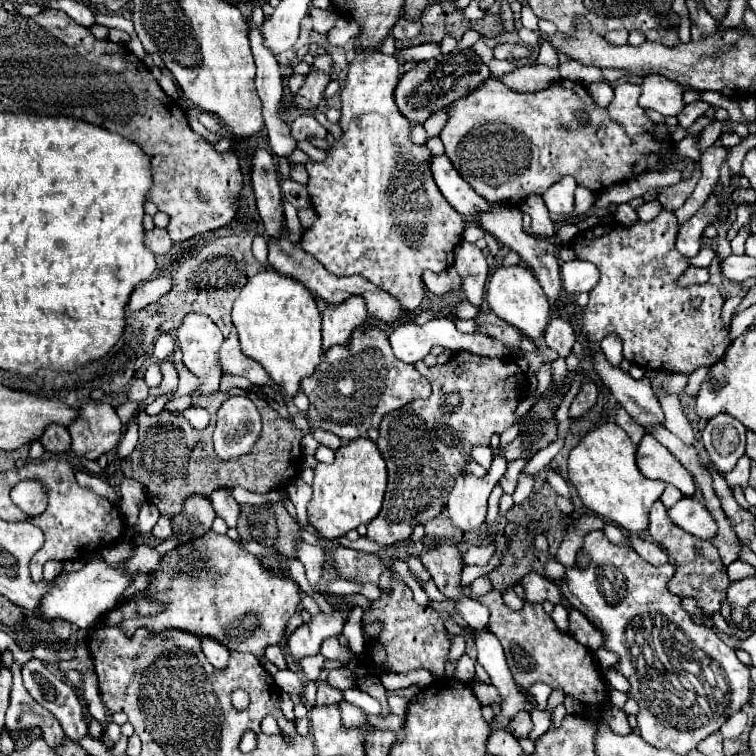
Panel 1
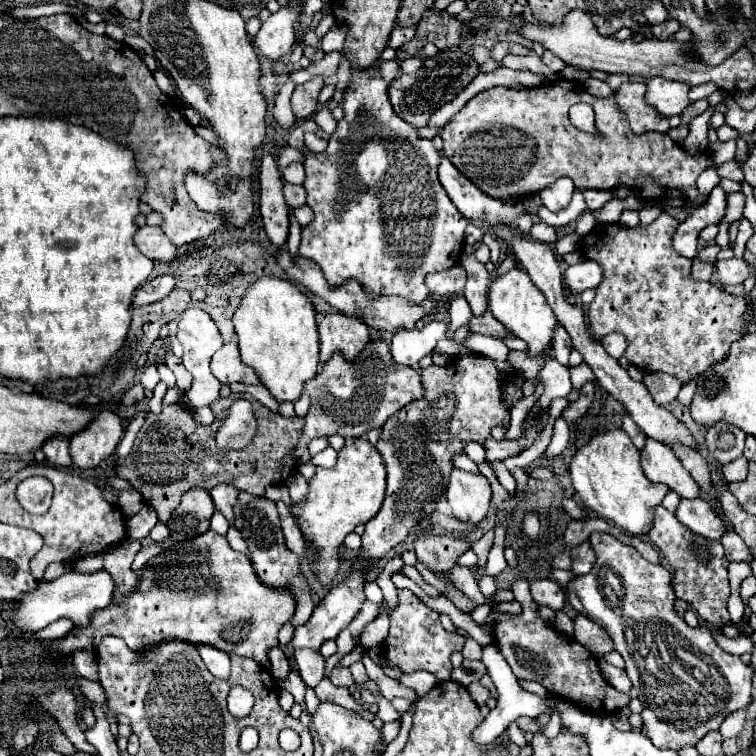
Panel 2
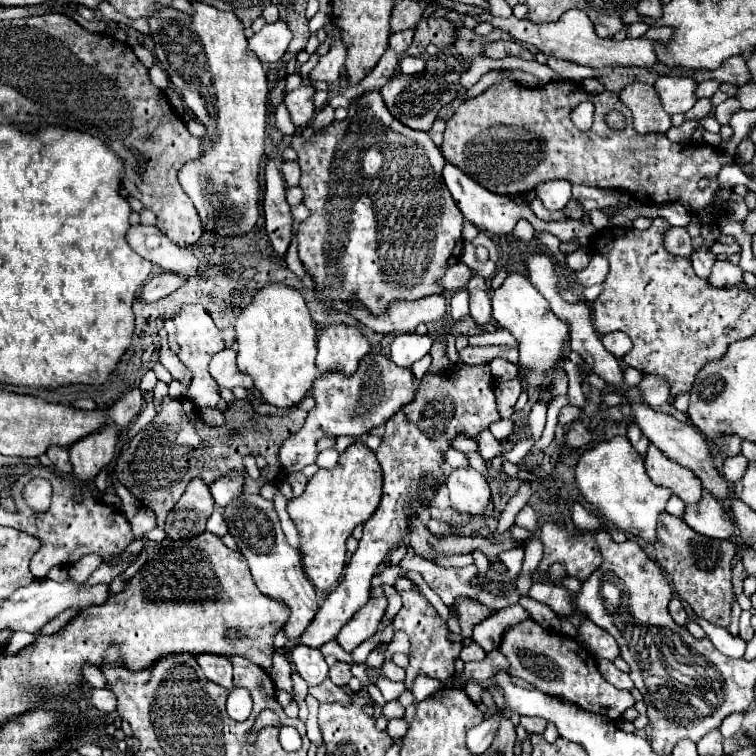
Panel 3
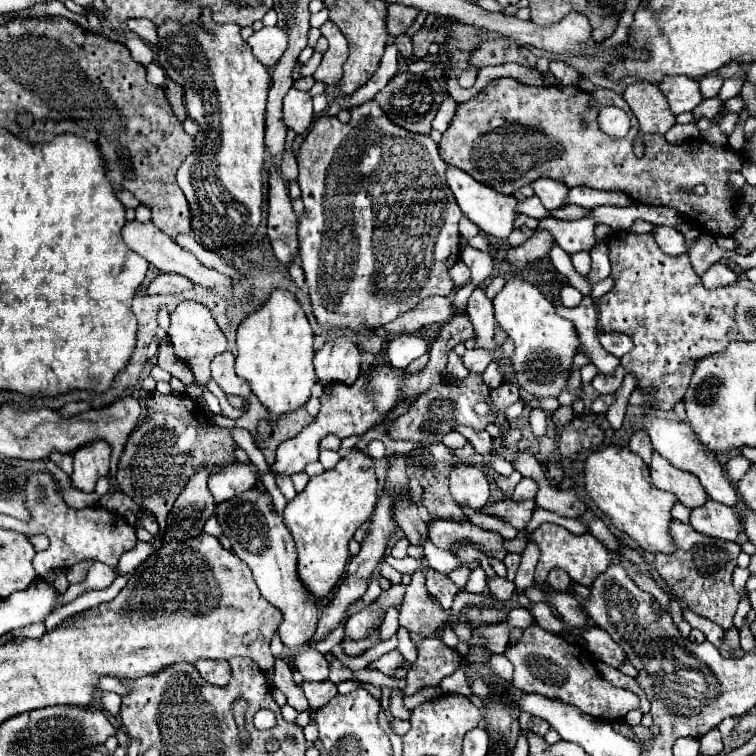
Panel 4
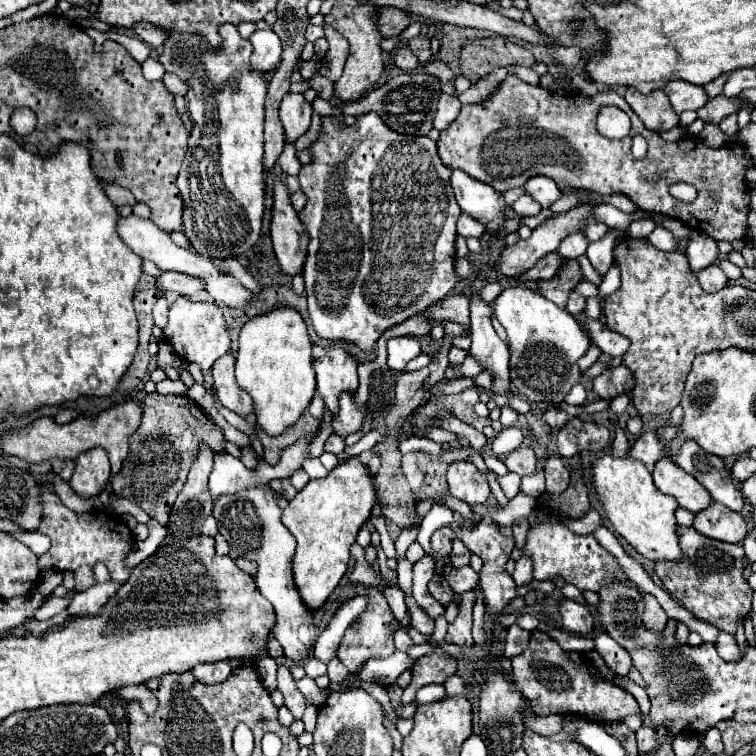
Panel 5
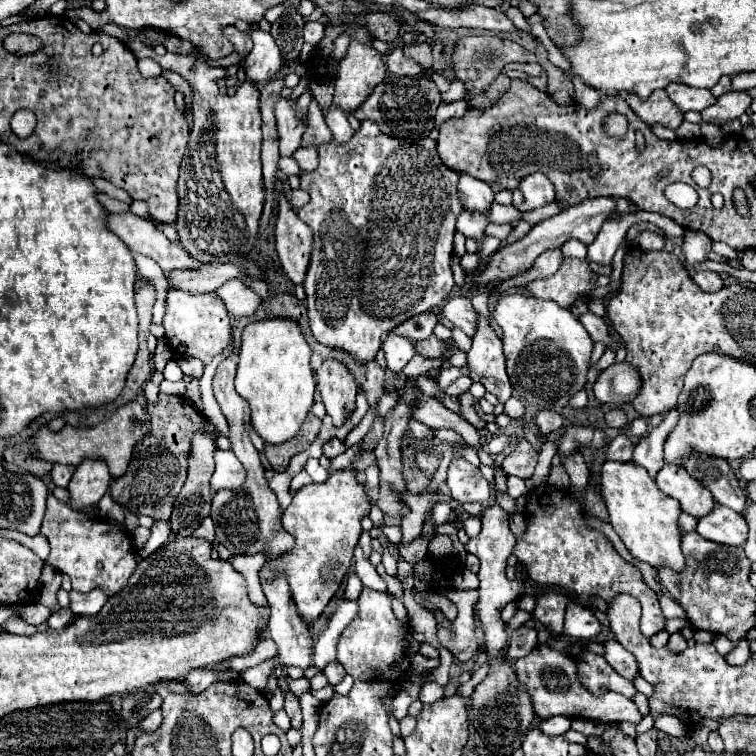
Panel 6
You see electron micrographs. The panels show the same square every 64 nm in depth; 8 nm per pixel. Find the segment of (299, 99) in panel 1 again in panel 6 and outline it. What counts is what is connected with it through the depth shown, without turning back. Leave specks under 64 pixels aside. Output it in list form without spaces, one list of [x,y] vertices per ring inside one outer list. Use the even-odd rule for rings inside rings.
[[[280,98],[274,104],[278,138],[280,138],[280,156],[292,156],[300,148],[300,138],[306,130],[306,118],[300,120],[294,114],[296,104],[290,104],[288,98]]]

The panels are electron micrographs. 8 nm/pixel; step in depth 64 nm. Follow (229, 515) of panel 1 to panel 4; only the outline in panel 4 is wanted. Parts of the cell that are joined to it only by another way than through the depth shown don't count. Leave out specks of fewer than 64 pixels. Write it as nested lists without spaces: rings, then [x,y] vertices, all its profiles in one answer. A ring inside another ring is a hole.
[[[232,460],[218,472],[210,474],[208,488],[216,502],[224,502],[228,498],[238,496],[240,492],[254,488],[260,482],[260,478],[262,474],[254,464],[242,464],[238,460]]]

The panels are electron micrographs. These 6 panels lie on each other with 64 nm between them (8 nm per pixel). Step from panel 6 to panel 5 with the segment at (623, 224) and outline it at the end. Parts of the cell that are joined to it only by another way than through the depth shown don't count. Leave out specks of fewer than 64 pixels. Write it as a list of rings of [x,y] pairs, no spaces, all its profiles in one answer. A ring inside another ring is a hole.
[[[610,228],[610,230],[606,232],[606,238],[600,238],[598,242],[594,242],[594,244],[588,246],[586,256],[588,256],[588,260],[592,262],[592,266],[594,266],[600,274],[606,274],[608,268],[612,266],[612,262],[614,262],[612,252],[614,252],[614,246],[618,244],[618,238],[622,238],[622,236],[624,236],[622,230]]]

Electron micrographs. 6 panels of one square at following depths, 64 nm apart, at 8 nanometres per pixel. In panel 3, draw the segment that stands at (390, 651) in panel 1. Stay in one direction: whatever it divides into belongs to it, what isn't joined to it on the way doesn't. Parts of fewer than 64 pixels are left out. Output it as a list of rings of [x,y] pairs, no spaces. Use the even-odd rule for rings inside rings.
[[[418,590],[402,592],[402,608],[394,616],[394,630],[406,630],[406,634],[410,636],[410,644],[412,644],[412,656],[410,656],[410,664],[406,668],[406,686],[408,688],[412,686],[412,682],[418,676],[436,678],[440,682],[446,682],[448,678],[452,678],[454,662],[460,656],[462,644],[460,642],[456,642],[456,644],[448,642],[446,624],[442,622],[442,618],[434,610],[434,606]]]

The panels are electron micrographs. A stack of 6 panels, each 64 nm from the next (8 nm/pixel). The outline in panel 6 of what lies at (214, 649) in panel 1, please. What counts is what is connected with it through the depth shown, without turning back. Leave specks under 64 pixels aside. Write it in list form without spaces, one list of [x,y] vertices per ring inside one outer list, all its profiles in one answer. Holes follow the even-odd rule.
[[[196,668],[190,670],[186,676],[186,686],[190,688],[190,694],[200,694],[202,690],[206,690],[208,686],[212,686],[216,682],[216,676],[220,672],[214,672],[210,668]]]

